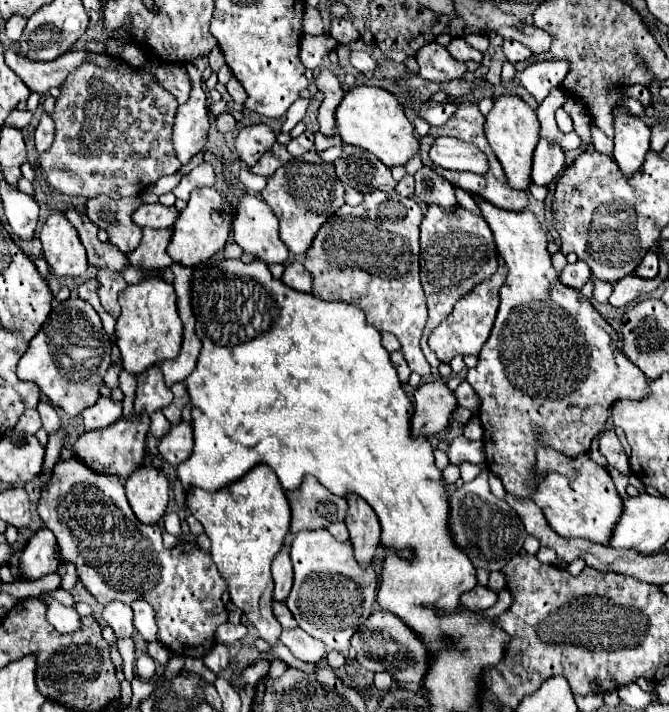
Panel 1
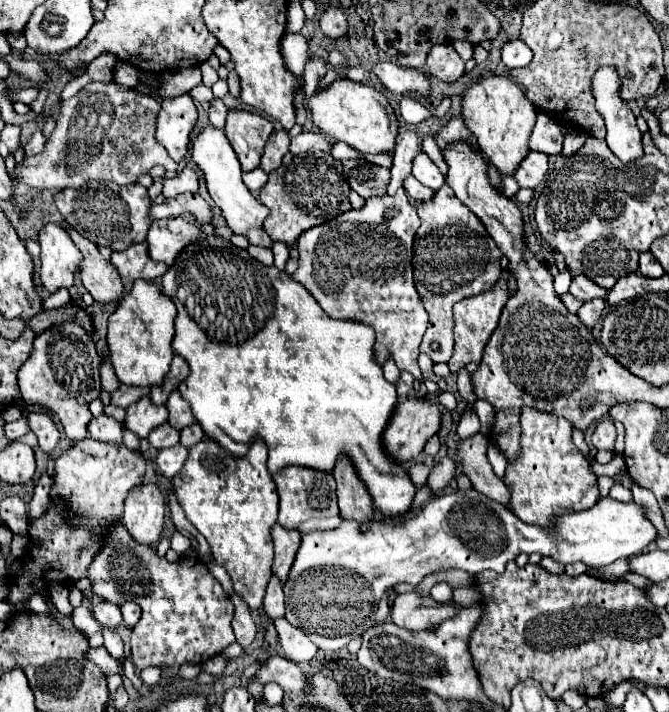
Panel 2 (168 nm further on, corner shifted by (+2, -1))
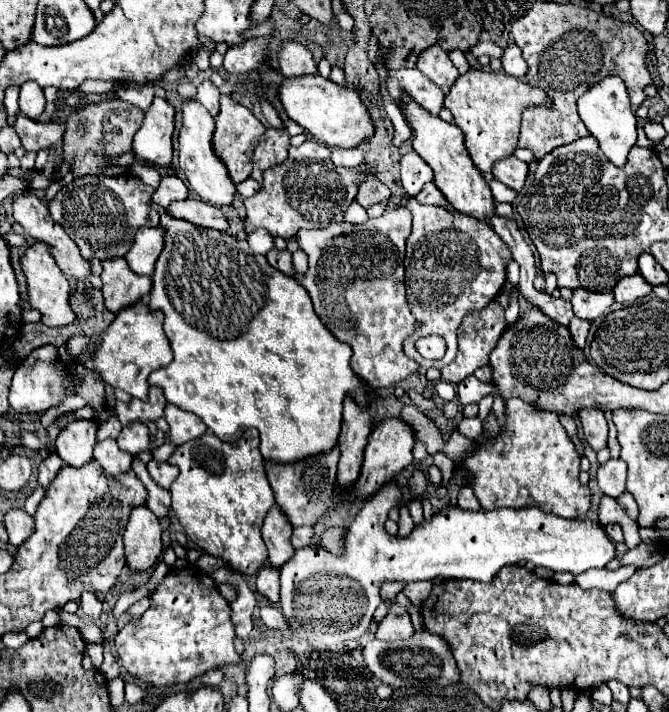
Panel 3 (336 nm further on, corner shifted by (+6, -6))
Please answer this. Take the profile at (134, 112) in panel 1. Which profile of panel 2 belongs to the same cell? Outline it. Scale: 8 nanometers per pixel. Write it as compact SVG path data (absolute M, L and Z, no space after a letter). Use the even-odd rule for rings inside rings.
M110 81L110 83L88 83L88 85L86 85L84 89L80 89L74 97L70 97L70 99L66 99L66 101L60 103L60 115L58 115L58 119L56 119L56 127L54 127L52 135L50 135L48 141L46 141L46 147L42 149L42 153L38 153L38 155L34 155L34 157L26 157L22 163L16 165L16 179L22 179L24 183L28 183L30 187L36 187L36 189L62 191L62 189L80 187L82 183L86 183L86 181L90 181L90 179L96 179L96 181L114 181L114 183L118 183L118 185L122 185L122 187L124 187L124 185L132 185L132 183L136 183L142 175L148 175L150 169L156 167L156 165L162 165L166 171L176 171L178 163L176 163L174 159L170 159L168 151L166 151L166 149L158 143L158 139L156 139L156 119L158 119L158 113L160 113L160 101L154 99L154 97L150 97L150 95L140 95L136 89L128 89L128 87L118 85L118 83L114 83L114 81Z

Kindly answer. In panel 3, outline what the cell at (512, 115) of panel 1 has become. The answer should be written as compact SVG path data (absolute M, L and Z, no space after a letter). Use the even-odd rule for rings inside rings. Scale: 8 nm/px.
M470 68L466 74L458 76L444 98L444 106L454 114L456 126L464 132L464 146L480 172L490 172L494 160L500 160L516 150L522 112L532 104L551 106L552 100L544 90L534 88L524 80L476 68Z

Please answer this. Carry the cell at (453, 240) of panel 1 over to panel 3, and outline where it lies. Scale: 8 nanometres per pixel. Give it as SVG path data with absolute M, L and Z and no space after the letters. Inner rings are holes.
M412 196L406 206L414 216L414 226L406 240L404 286L408 306L416 318L416 330L402 346L404 354L420 366L440 370L456 358L458 326L462 318L486 308L502 292L506 284L506 264L512 260L512 252L486 222L466 214L452 214L440 206L424 206ZM430 334L442 336L448 344L440 360L426 360L414 350L414 342Z

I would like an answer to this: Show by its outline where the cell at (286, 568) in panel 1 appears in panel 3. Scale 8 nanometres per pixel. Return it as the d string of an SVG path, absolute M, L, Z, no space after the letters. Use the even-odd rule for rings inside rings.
M274 504L268 510L262 524L262 540L268 548L268 562L272 566L280 568L294 554L290 536L292 536L292 524L288 522L286 514L278 508L278 504Z

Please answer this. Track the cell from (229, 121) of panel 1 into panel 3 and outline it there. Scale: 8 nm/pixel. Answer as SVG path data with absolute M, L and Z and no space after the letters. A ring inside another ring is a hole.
M202 80L198 84L198 96L196 96L196 100L202 102L212 116L218 114L218 108L220 108L218 106L218 98L220 98L220 90L210 80Z

